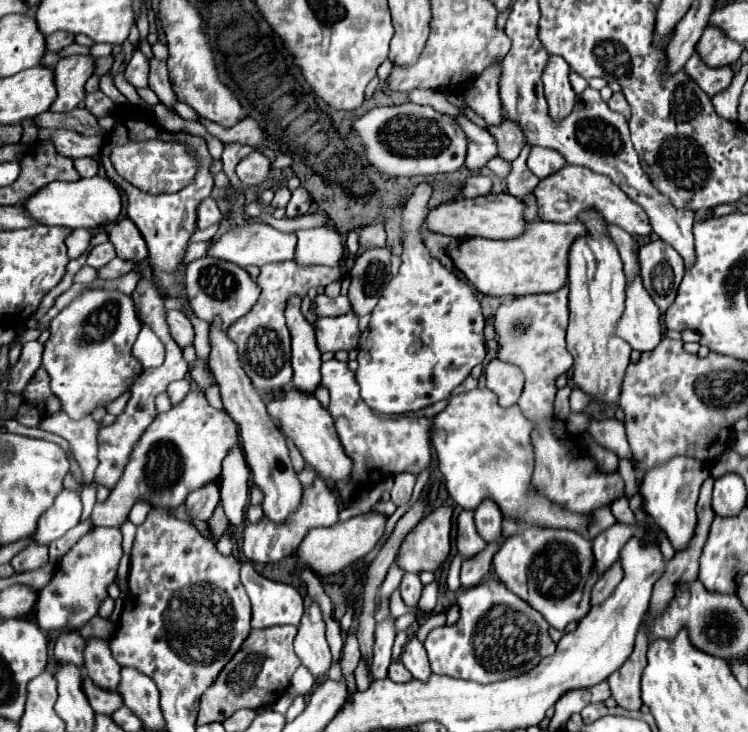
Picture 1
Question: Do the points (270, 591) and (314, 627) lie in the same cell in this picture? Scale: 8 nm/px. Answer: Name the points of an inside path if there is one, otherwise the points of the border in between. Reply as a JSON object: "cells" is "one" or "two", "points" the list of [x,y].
{"cells":"two","points":[[298,627],[301,623],[301,618],[303,617],[306,608]]}

